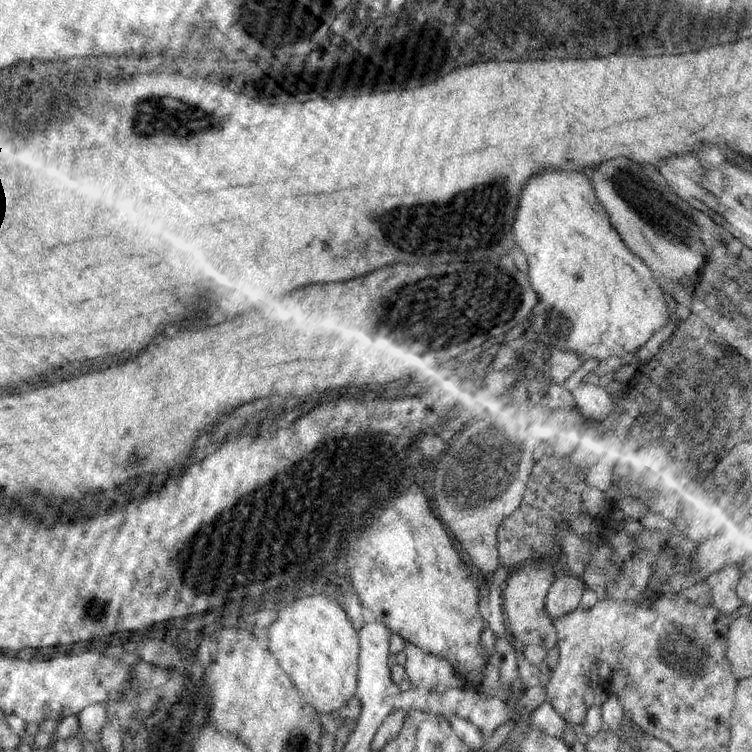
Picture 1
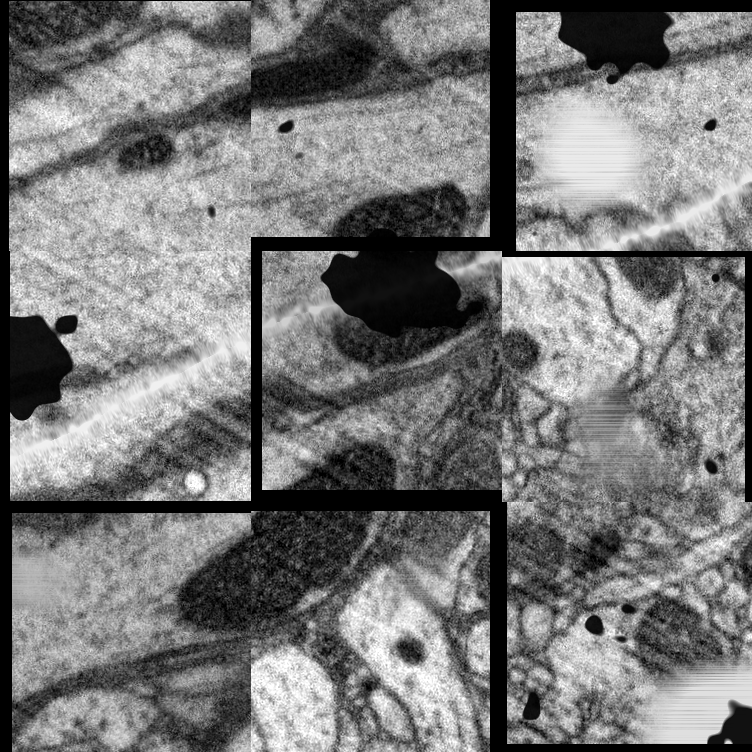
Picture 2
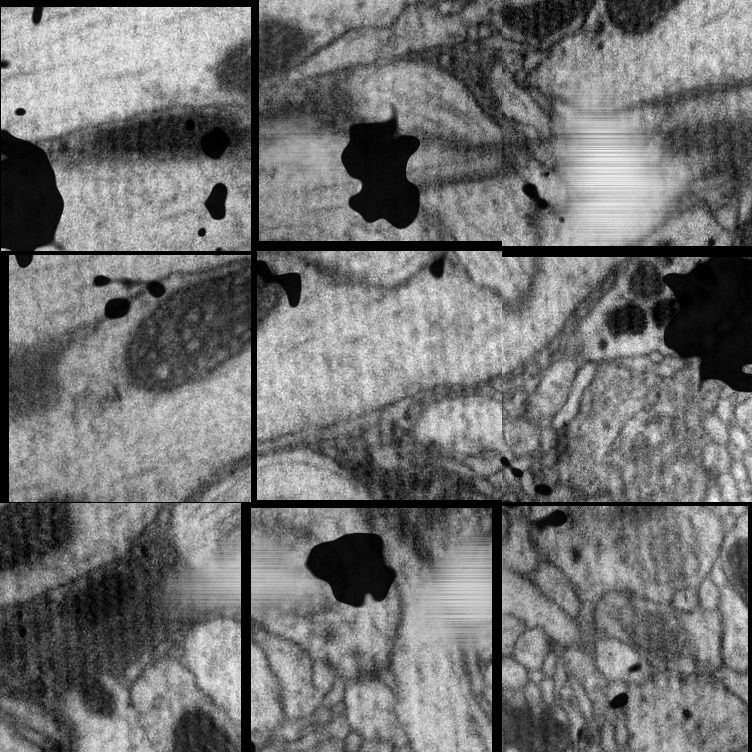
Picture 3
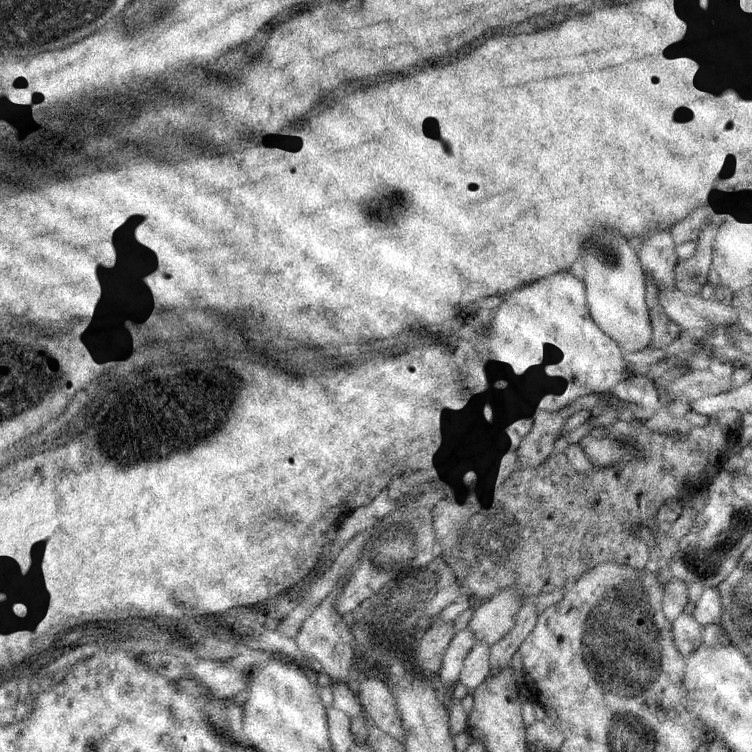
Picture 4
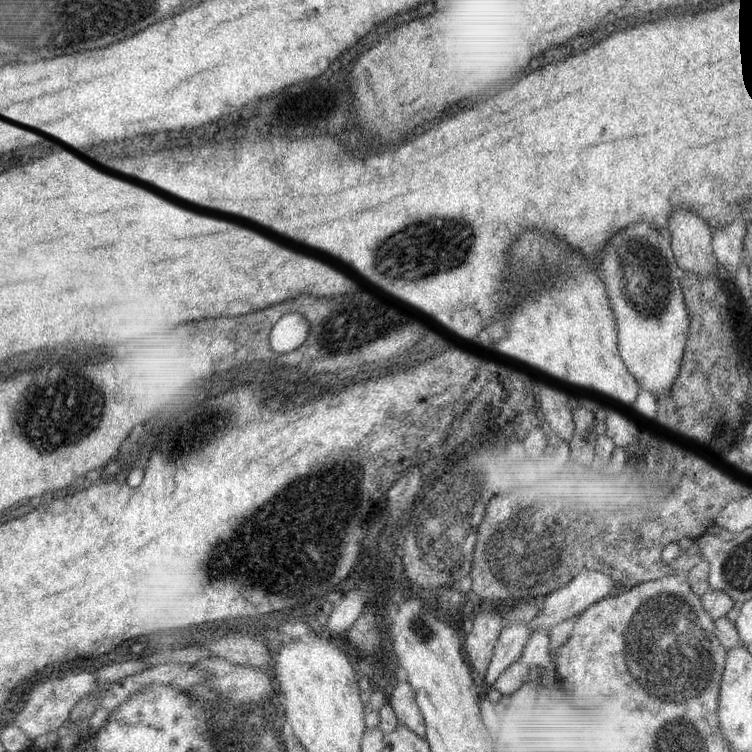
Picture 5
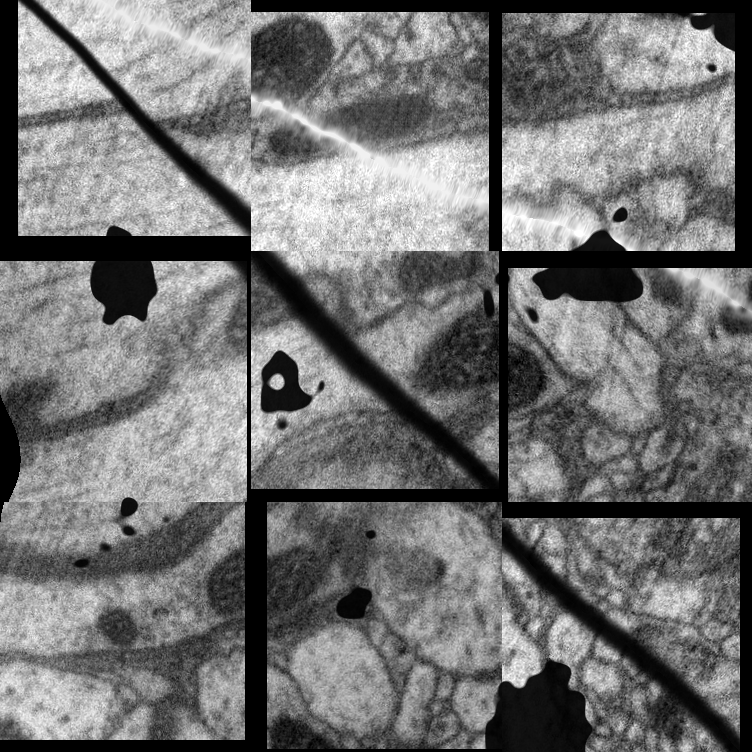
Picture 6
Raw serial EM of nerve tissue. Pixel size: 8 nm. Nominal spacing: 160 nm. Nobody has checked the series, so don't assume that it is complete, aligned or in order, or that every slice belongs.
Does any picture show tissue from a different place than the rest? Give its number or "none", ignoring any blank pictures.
none

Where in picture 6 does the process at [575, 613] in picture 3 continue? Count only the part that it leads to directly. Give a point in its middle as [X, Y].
[675, 655]

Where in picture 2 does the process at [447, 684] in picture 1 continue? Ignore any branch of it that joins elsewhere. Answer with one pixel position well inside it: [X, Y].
[391, 715]

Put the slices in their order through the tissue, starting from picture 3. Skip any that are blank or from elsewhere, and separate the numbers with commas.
3, 6, 1, 2, 5, 4

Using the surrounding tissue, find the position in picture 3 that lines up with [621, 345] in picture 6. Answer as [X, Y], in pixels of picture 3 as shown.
[560, 327]

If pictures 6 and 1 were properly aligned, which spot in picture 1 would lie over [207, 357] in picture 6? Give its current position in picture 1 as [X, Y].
[159, 326]

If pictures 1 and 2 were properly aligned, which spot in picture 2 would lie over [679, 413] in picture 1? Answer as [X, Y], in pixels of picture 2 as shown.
[649, 441]

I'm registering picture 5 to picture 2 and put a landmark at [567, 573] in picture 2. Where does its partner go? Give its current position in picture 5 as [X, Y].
[561, 570]

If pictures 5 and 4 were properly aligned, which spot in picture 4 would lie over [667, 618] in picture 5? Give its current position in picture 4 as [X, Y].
[625, 601]

